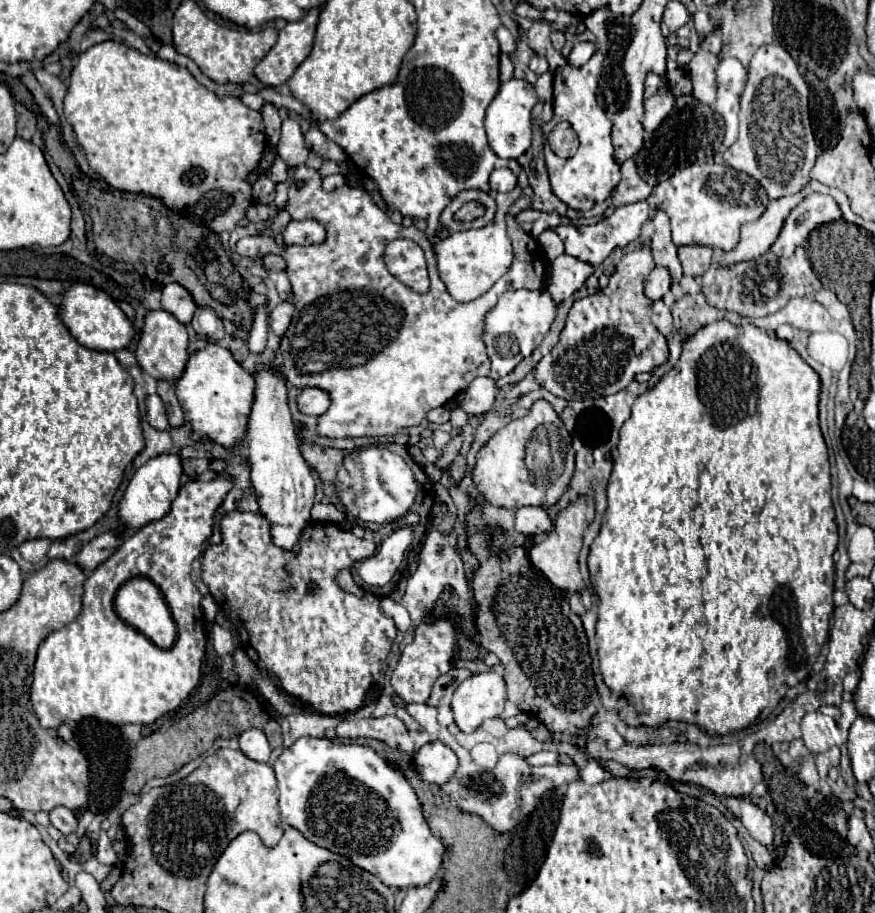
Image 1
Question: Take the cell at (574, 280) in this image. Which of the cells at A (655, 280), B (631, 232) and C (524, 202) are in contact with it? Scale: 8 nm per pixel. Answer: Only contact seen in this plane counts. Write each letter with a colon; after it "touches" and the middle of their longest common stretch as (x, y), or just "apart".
A: apart
B: touches (580, 259)
C: apart

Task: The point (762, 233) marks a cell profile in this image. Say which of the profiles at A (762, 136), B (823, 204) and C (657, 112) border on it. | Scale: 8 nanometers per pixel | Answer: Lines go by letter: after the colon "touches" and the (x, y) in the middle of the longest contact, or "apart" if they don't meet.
A: touches (789, 195)
B: touches (786, 218)
C: apart

